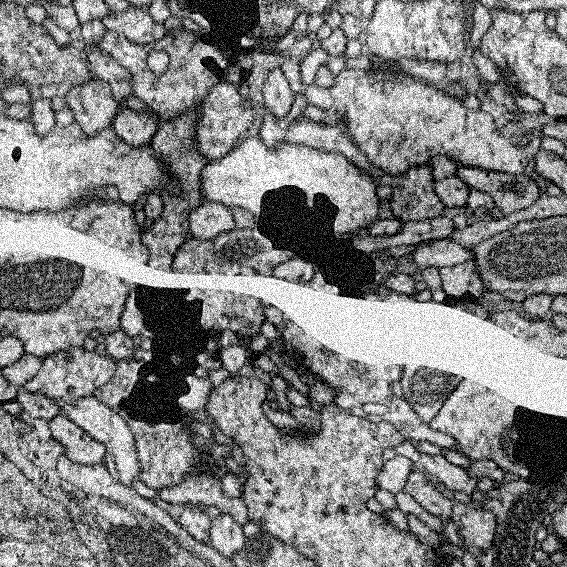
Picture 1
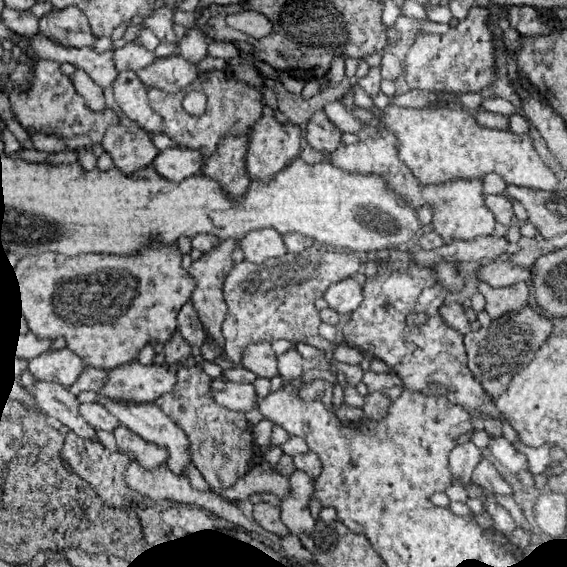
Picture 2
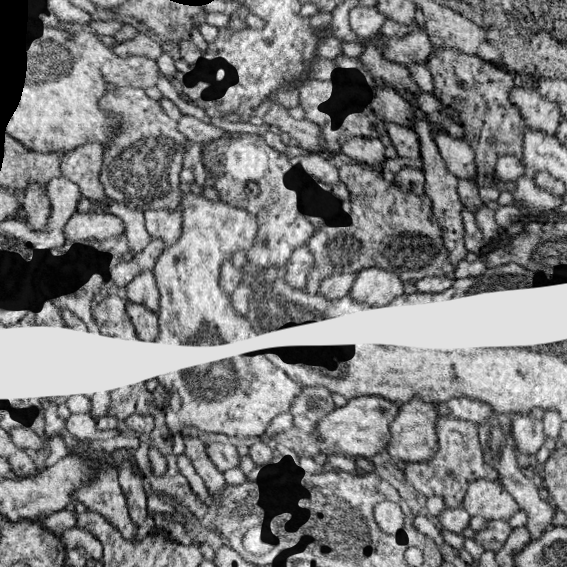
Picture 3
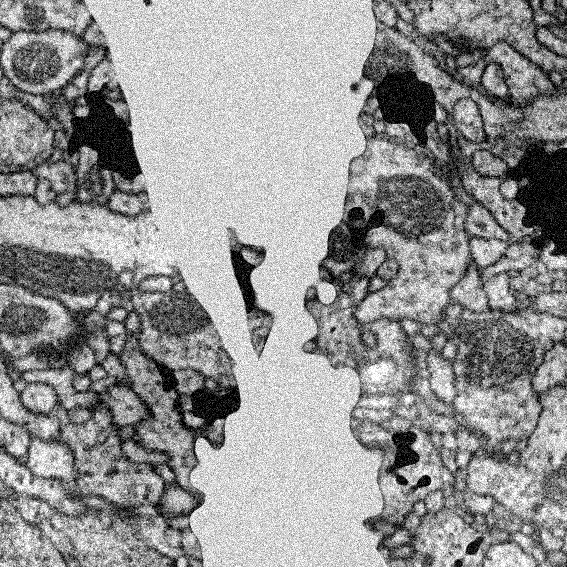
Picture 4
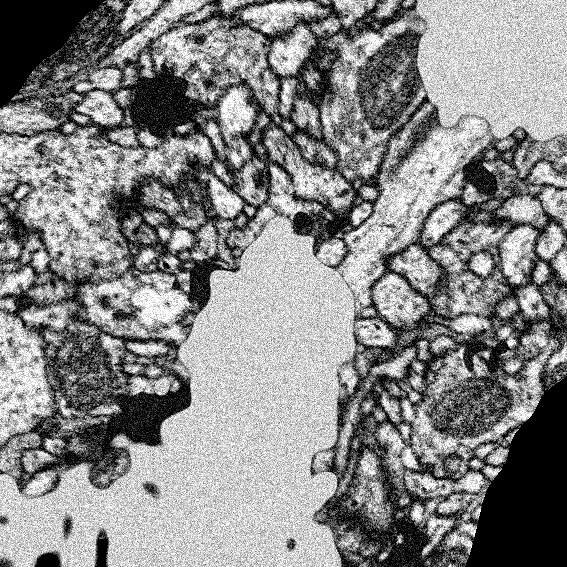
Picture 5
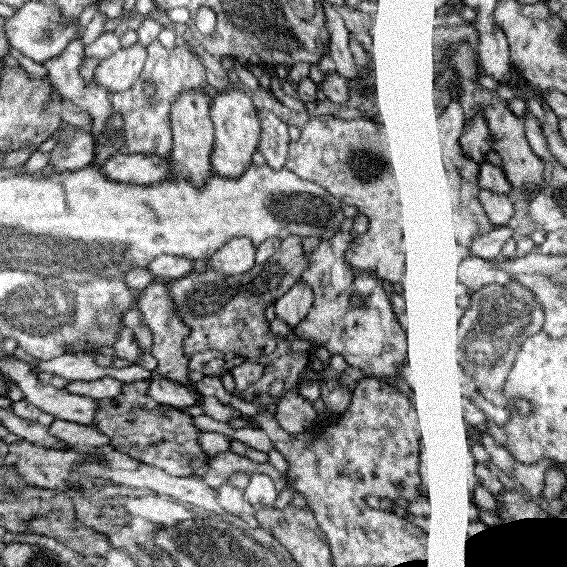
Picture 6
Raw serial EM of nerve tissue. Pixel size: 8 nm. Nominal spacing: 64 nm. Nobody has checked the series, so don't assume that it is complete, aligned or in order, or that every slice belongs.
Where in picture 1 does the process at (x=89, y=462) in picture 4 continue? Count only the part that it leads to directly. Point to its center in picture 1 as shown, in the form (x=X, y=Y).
(x=165, y=449)

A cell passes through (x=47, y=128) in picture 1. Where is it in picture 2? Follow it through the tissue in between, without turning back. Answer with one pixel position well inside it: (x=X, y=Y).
(x=87, y=160)

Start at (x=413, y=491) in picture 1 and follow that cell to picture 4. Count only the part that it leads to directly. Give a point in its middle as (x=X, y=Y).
(x=435, y=502)

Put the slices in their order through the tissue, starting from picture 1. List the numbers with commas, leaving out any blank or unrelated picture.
1, 2, 5, 6, 3, 4

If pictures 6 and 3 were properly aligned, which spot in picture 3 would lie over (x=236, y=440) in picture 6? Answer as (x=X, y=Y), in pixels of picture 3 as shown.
(x=385, y=72)

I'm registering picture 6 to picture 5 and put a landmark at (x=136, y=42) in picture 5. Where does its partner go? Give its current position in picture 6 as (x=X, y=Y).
(x=185, y=493)

